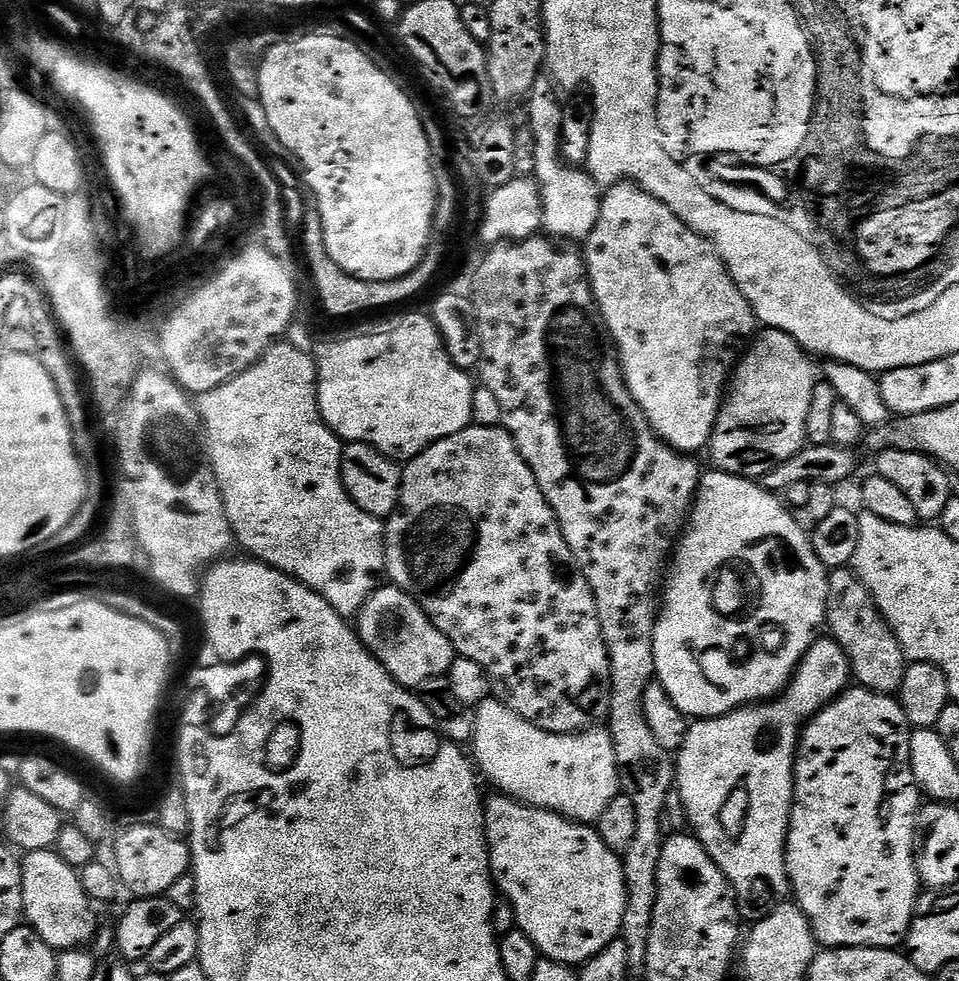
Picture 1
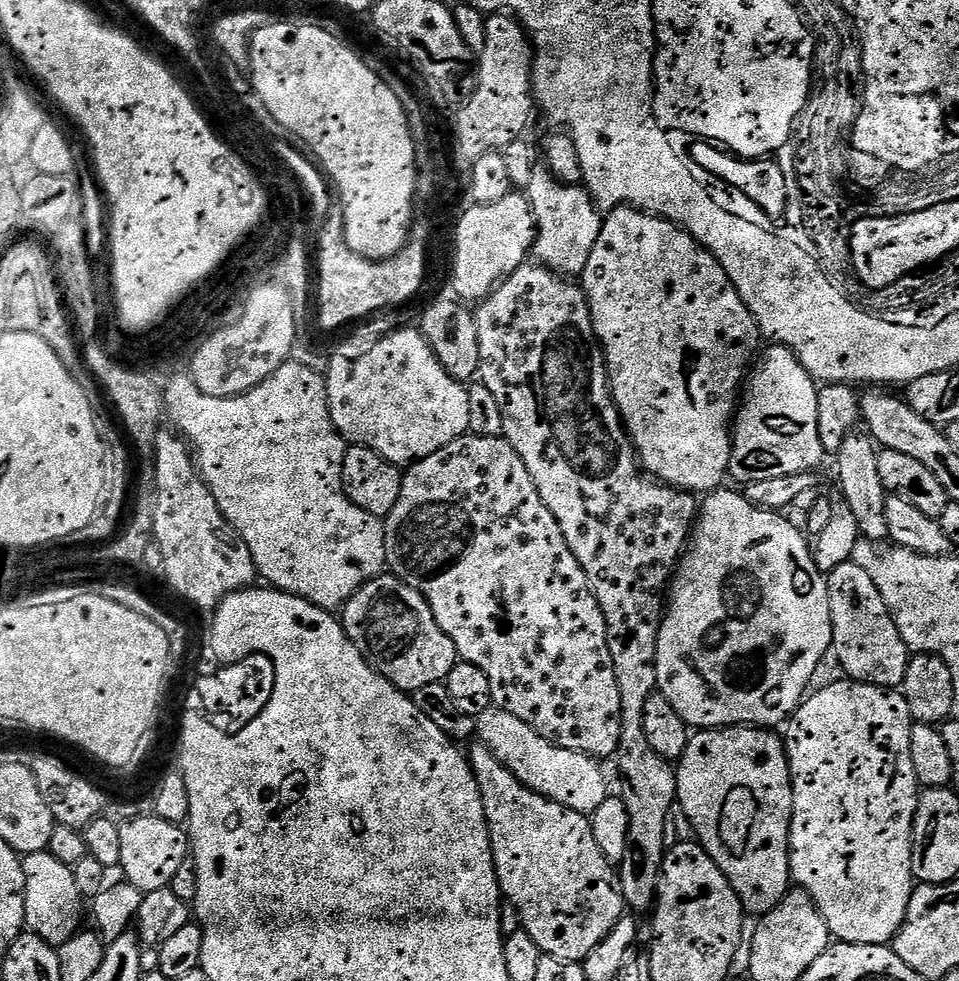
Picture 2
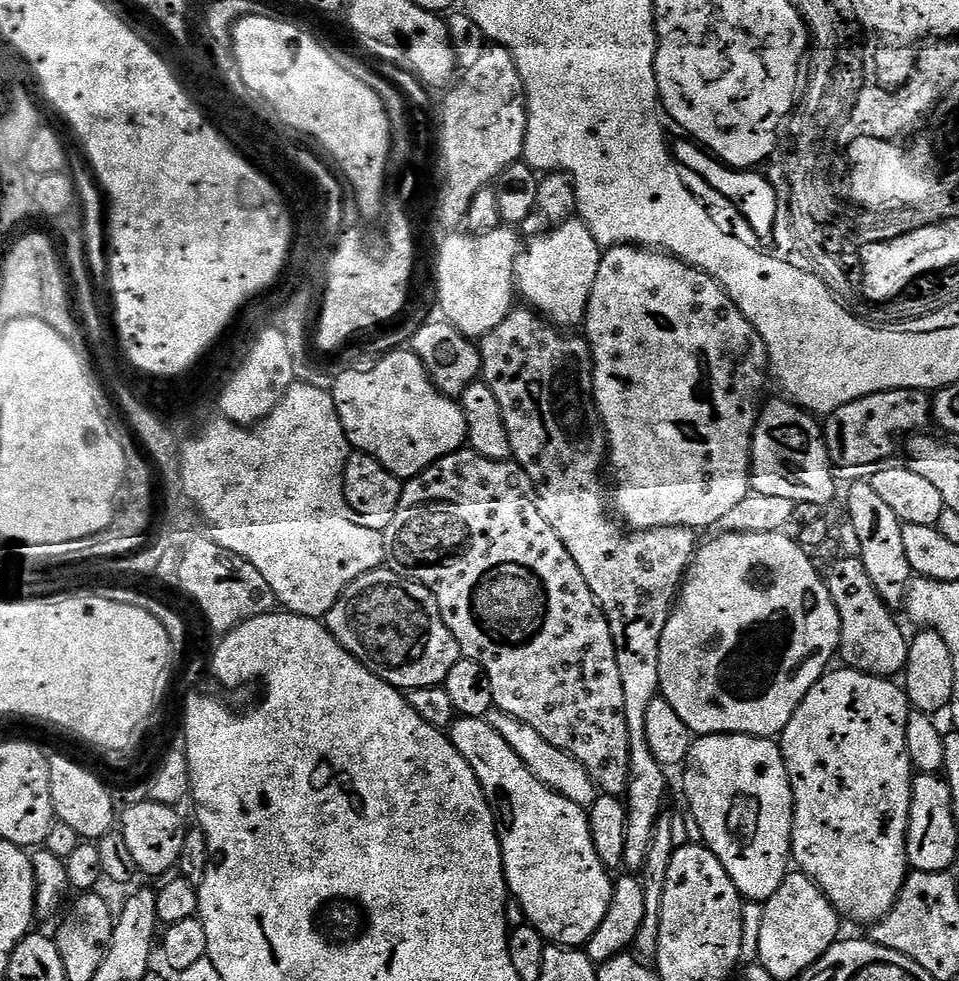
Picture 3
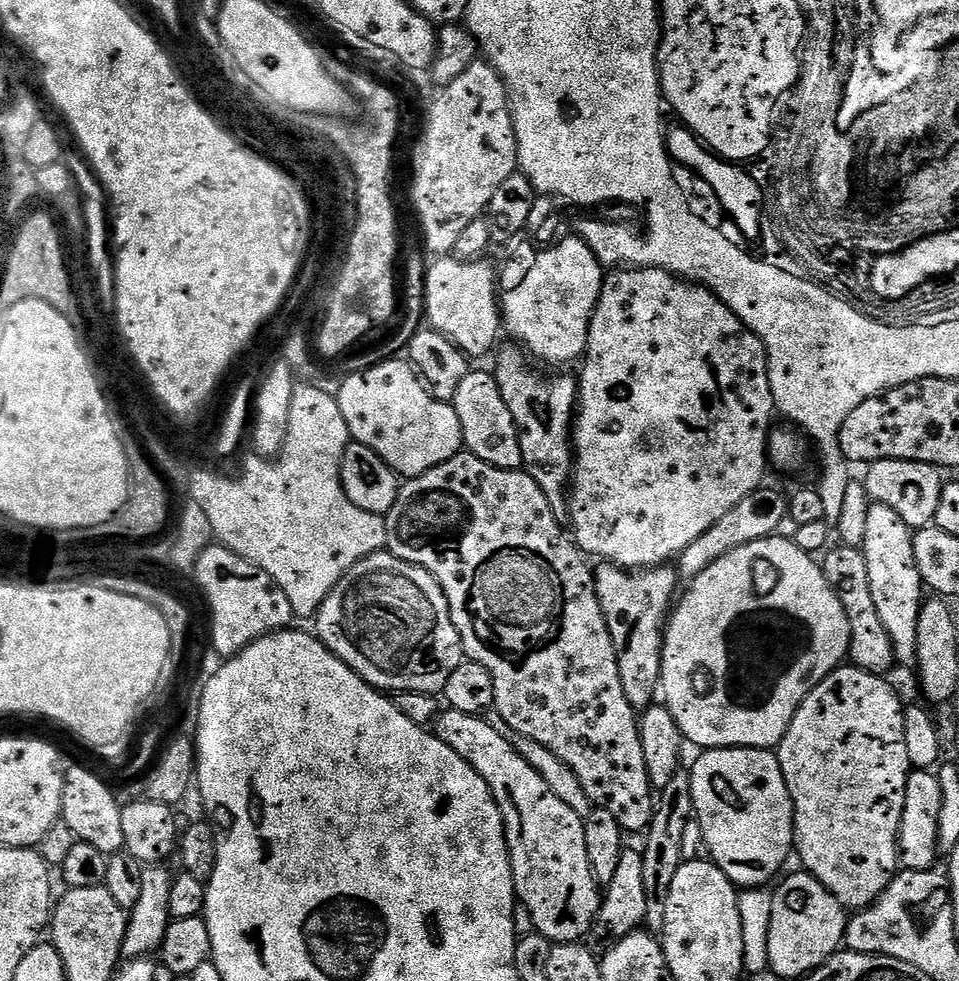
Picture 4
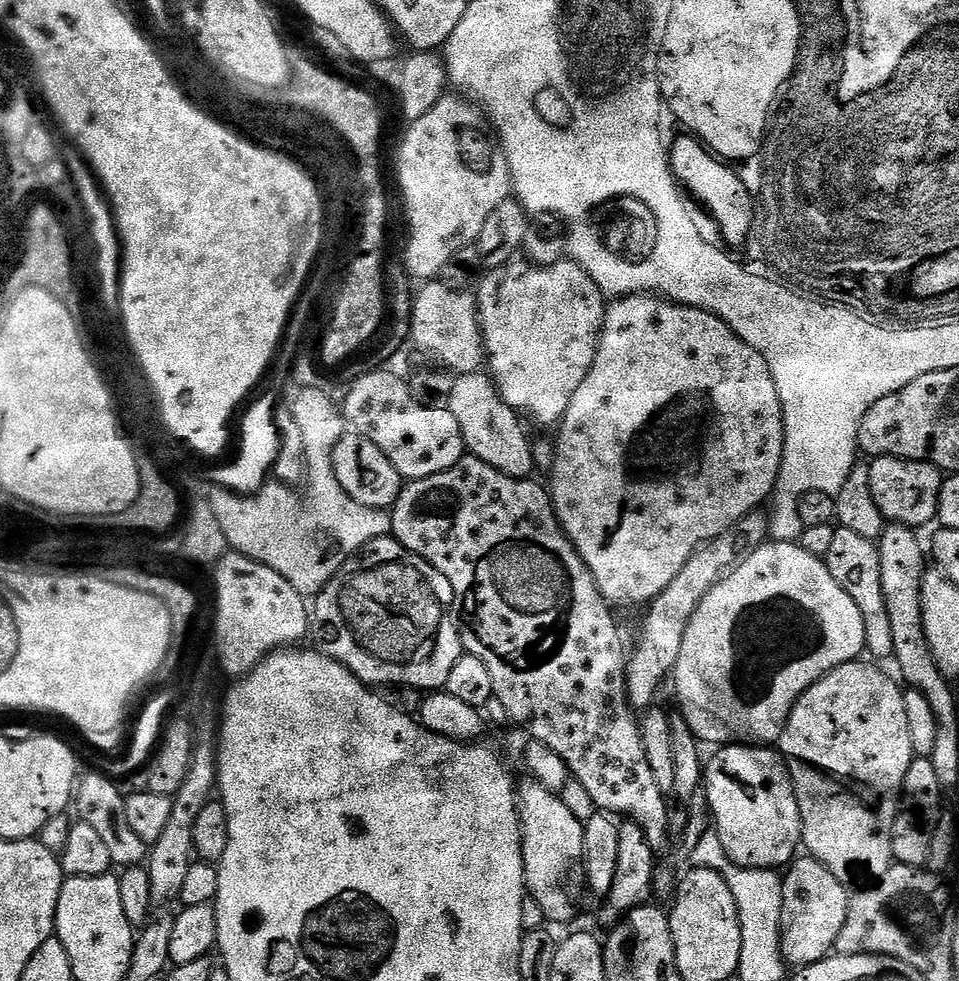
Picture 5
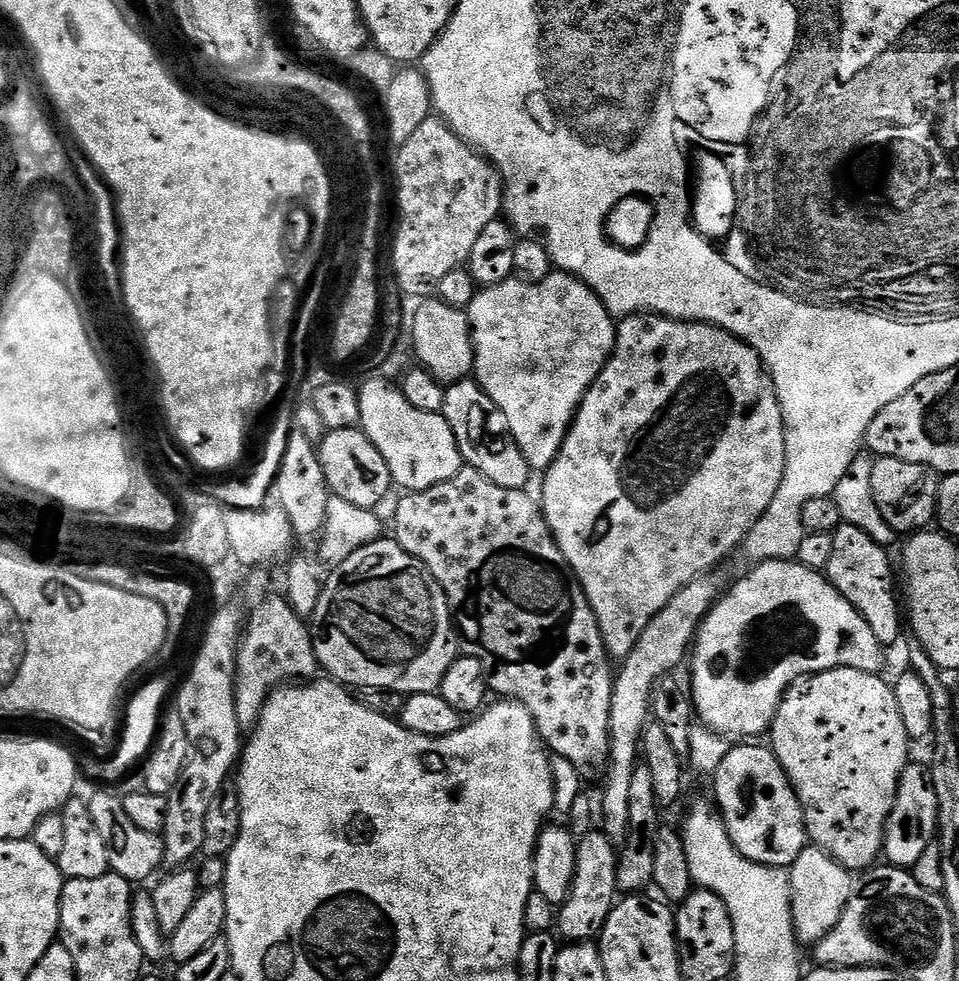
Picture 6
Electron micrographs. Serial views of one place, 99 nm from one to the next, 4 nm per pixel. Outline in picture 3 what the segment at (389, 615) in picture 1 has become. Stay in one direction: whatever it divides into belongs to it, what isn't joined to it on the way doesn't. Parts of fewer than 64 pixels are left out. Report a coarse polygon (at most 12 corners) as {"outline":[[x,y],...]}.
{"outline":[[391,566],[328,611],[338,643],[401,690],[462,659],[432,591]]}

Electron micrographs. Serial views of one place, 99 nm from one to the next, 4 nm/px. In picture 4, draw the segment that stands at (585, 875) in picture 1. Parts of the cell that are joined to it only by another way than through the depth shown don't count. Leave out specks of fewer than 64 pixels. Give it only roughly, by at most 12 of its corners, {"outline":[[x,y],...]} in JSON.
{"outline":[[448,708],[439,740],[486,778],[516,894],[553,945],[602,899],[584,817],[484,716]]}

